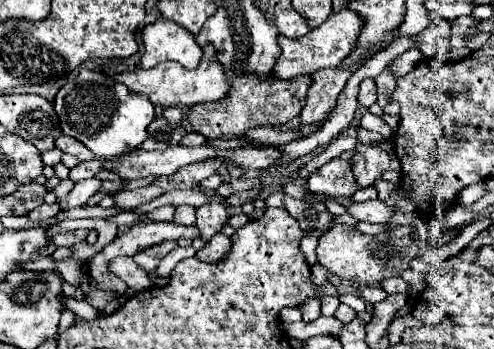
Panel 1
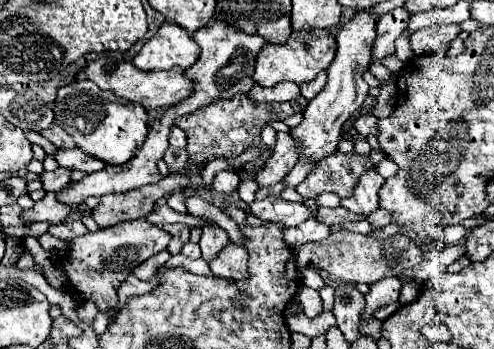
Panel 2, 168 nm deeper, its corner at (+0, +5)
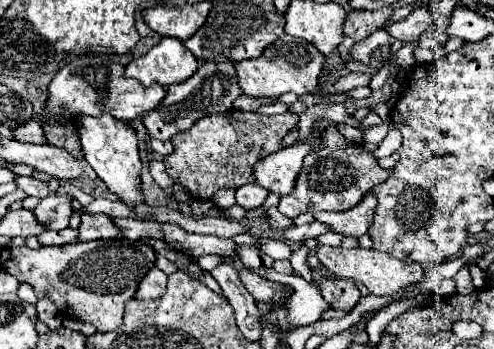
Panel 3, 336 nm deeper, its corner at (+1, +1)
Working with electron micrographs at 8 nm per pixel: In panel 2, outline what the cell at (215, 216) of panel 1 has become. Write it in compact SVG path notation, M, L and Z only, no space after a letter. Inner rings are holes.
M206 224L202 226L202 238L198 244L202 248L202 258L208 262L208 258L220 252L220 246L228 244L228 234L218 224Z

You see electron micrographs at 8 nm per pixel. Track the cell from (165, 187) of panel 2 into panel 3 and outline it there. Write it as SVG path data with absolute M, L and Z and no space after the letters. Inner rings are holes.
M83 214L81 216L81 226L77 228L79 236L77 240L81 242L91 242L91 240L113 240L117 238L119 230L113 226L113 222L103 216L103 214Z

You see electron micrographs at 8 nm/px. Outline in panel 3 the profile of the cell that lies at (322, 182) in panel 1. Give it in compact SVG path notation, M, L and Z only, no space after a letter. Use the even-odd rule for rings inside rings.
M327 126L321 134L321 148L309 152L303 158L303 168L297 174L295 188L287 198L281 198L277 210L289 218L297 218L303 212L341 212L349 210L361 202L363 196L375 186L385 182L391 176L391 170L383 170L377 164L377 158L363 148L363 144L353 144L339 134L337 128Z

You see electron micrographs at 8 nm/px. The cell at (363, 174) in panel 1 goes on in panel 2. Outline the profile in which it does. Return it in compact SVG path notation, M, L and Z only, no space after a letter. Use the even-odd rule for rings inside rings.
M370 152L370 160L374 166L360 176L358 184L354 186L354 194L350 198L344 198L340 204L352 212L366 214L366 216L378 208L378 204L380 204L378 192L384 184L384 178L376 172L376 166L380 164L380 160L384 160L384 154L382 152Z

